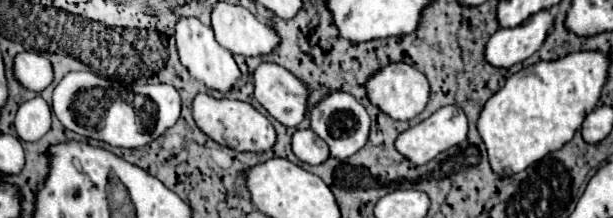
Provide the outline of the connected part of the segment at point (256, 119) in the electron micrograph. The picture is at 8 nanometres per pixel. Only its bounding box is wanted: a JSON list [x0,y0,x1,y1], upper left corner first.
[193,94,275,152]

